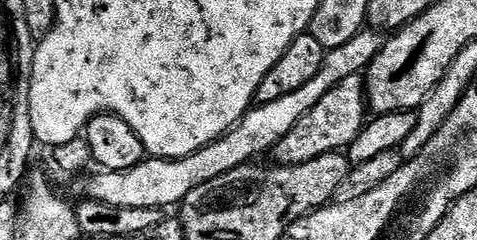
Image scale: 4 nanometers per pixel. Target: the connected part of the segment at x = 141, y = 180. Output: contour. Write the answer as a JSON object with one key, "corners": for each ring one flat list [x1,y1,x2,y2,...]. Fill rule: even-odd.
{"corners":[[376,29,360,31,347,45,334,51,326,51,323,65,319,65,319,73,307,81,295,93,287,93,287,97,279,97,279,101,257,103,249,108,248,113,240,119,226,135,219,136,211,145,199,149,182,159,155,159,147,157,139,165,126,171,98,170,98,175,85,179,81,183,81,195,86,199,104,201,106,205,119,205,123,209,162,209,176,208,184,203,187,193,191,189,199,189,207,181,215,181,215,177,223,177,223,173,231,173,231,169,246,166,250,161,257,161,261,154,272,152,295,125,299,125,299,117,311,113,323,97,339,81,352,75,361,75,369,66,376,55,381,52,383,42,382,32]]}

